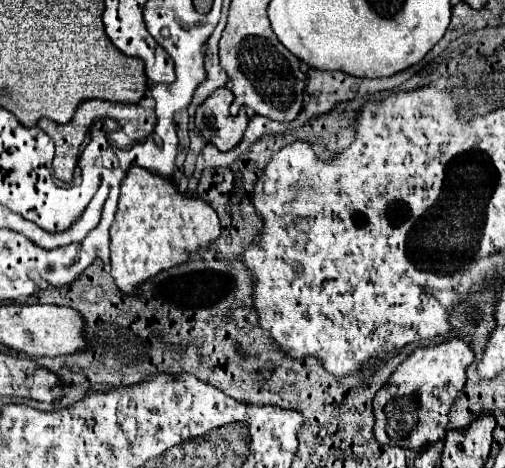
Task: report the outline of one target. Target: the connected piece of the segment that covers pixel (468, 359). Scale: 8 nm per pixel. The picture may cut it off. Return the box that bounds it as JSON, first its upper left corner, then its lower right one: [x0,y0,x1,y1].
[374,339,474,451]

